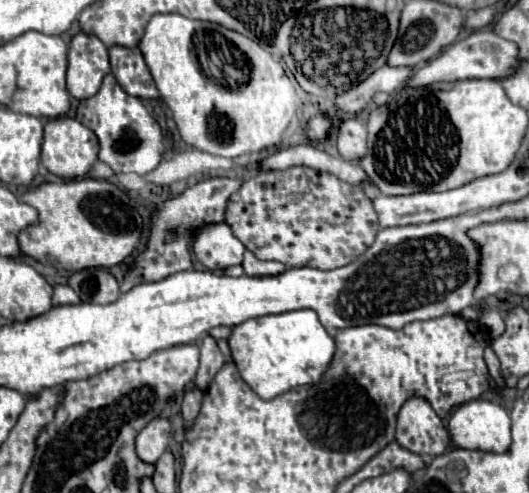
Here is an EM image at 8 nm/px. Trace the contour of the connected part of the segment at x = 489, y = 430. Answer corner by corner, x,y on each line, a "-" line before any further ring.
474,399
474,401
468,401
468,403
460,405
454,411
454,415
450,417
448,431
452,435
452,441
460,449
480,449
480,451
504,453
504,451
508,451
508,447
512,443
508,411
500,405
496,405
492,401
484,401
484,399

